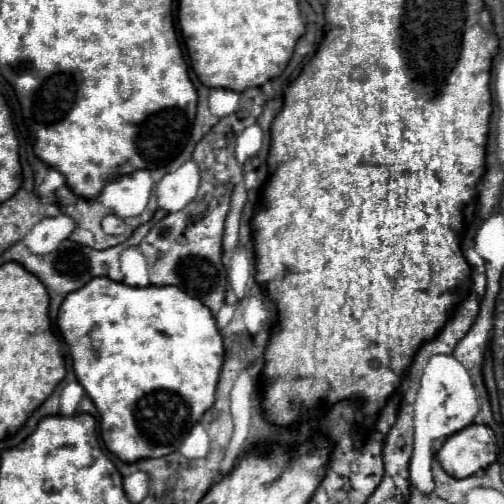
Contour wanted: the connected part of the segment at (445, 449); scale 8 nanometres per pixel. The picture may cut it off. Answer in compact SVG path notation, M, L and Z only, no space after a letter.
M472 423L450 435L436 457L452 477L470 477L496 461L496 435L488 425Z

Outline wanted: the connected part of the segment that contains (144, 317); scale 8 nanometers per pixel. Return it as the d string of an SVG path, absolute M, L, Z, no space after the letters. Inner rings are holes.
M96 277L62 301L56 323L70 349L76 379L100 413L102 441L120 461L136 463L176 451L198 419L214 405L224 343L210 309L182 289L128 287L108 277Z

